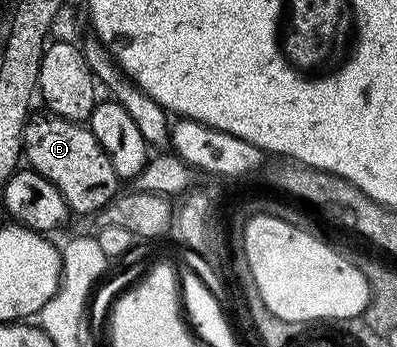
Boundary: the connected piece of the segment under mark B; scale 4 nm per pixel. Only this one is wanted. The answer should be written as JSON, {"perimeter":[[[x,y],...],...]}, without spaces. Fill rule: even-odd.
{"perimeter":[[[31,116],[22,132],[24,161],[35,173],[44,175],[60,195],[64,195],[71,214],[101,213],[103,207],[120,192],[120,179],[112,167],[112,159],[104,155],[104,147],[96,143],[96,135],[85,124],[63,117]]]}

